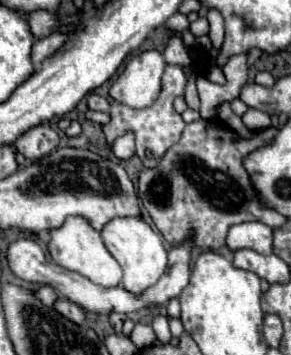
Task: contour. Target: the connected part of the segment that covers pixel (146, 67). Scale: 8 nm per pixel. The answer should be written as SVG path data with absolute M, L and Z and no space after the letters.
M156 50L134 56L118 80L110 86L110 98L130 108L150 106L160 94L160 78L164 68L164 56Z

